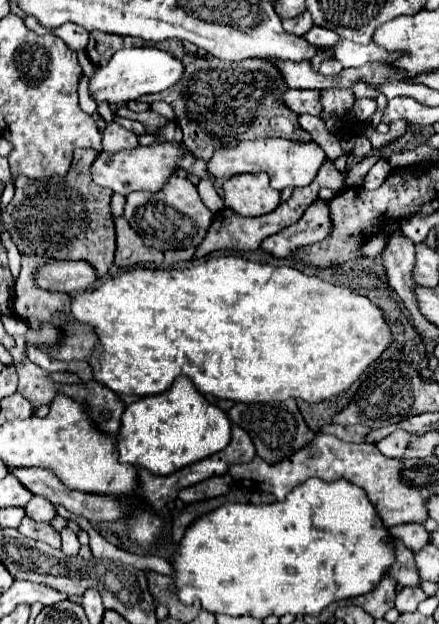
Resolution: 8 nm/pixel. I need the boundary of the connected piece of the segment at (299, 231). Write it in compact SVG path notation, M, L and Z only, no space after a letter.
M318 199L306 209L298 225L292 225L290 229L284 229L278 235L264 239L260 249L264 249L274 257L286 257L300 247L308 247L324 241L330 233L332 233L332 219L328 211L328 203Z

